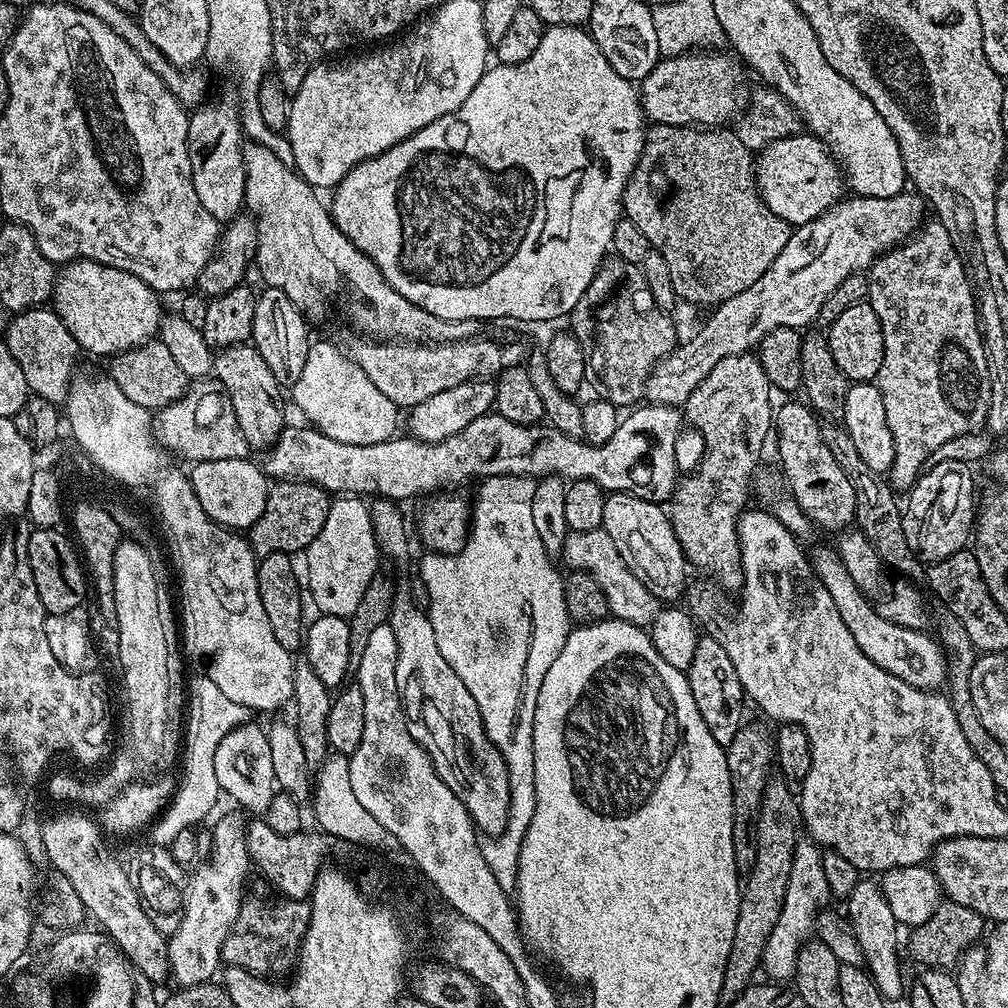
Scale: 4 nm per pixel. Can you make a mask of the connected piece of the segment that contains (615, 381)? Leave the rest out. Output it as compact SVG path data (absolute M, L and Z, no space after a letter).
M619 258L605 259L594 274L586 294L570 314L570 331L578 338L586 362L585 381L597 397L617 406L636 406L645 395L648 373L678 343L676 324L661 310L646 286L641 265Z

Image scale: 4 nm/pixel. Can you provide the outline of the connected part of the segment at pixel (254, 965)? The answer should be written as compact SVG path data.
M245 899L240 908L237 921L229 931L221 948L225 965L245 968L256 976L271 977L272 972L291 973L295 969L300 954L300 943L304 941L310 926L311 903L308 900L279 901L281 904L267 904L264 900Z

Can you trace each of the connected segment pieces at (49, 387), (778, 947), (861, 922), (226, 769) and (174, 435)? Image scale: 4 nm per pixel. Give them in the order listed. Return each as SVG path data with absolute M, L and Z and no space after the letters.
M41 306L15 313L9 319L8 327L3 329L2 343L10 350L10 354L14 354L14 362L18 362L18 367L22 369L31 395L46 398L58 406L67 401L68 389L74 379L72 367L76 364L78 349L75 338L70 330L66 330L55 310Z
M804 838L797 843L792 854L790 880L786 886L786 896L782 902L782 910L776 919L774 930L770 930L770 938L764 947L762 972L772 982L791 981L796 975L796 963L800 947L808 943L816 926L816 915L830 900L826 886L826 874L822 874L822 852L811 839Z
M862 878L858 886L854 886L852 893L846 897L846 904L848 904L846 916L858 938L858 946L862 946L866 970L884 995L885 1001L892 1002L903 992L905 995L906 980L904 984L904 978L900 974L900 958L896 954L898 925L894 918L894 910L890 910L890 902L886 902L879 883L872 878Z
M255 722L239 724L230 734L218 742L218 750L214 750L214 774L220 783L221 793L225 797L233 796L245 813L263 814L270 802L278 795L274 766L270 762L270 742L268 733Z
M208 382L193 383L179 400L159 409L159 443L169 453L185 456L188 462L247 457L250 449L246 438L242 438L242 430L238 430L238 418L234 418L228 397L215 383L204 383Z

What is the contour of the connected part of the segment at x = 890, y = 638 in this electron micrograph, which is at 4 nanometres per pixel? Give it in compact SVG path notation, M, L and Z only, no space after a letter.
M831 547L828 548L816 548L810 552L812 568L822 586L826 586L830 598L834 598L834 606L838 606L838 618L846 622L846 630L850 630L854 642L858 642L858 650L862 650L870 662L882 666L894 674L894 678L902 678L902 682L910 686L925 690L943 689L948 679L944 649L927 631L919 632L898 626L898 622L886 622L886 618L878 614L876 604L868 601L871 599L858 586L854 586L854 580L850 574L846 574L846 566L842 566L839 555Z

